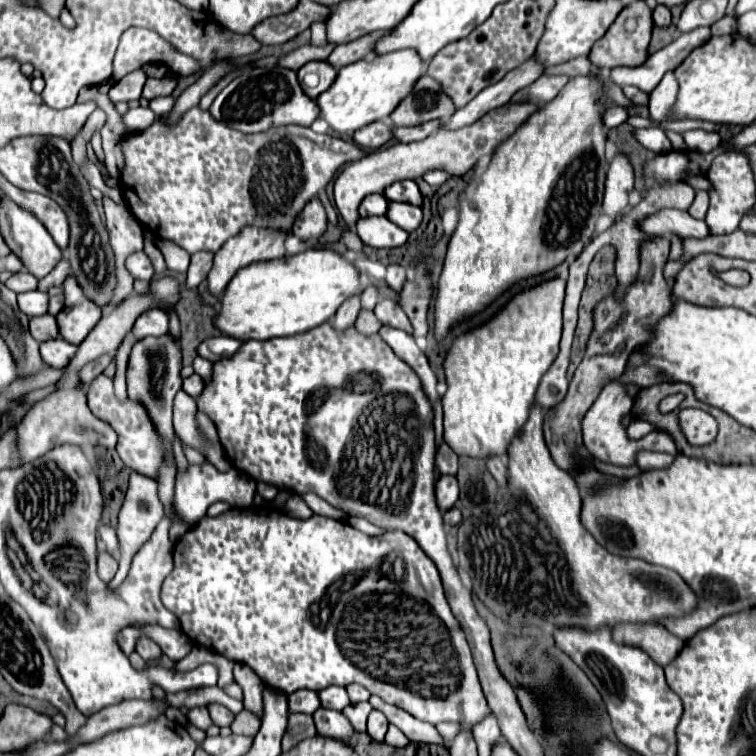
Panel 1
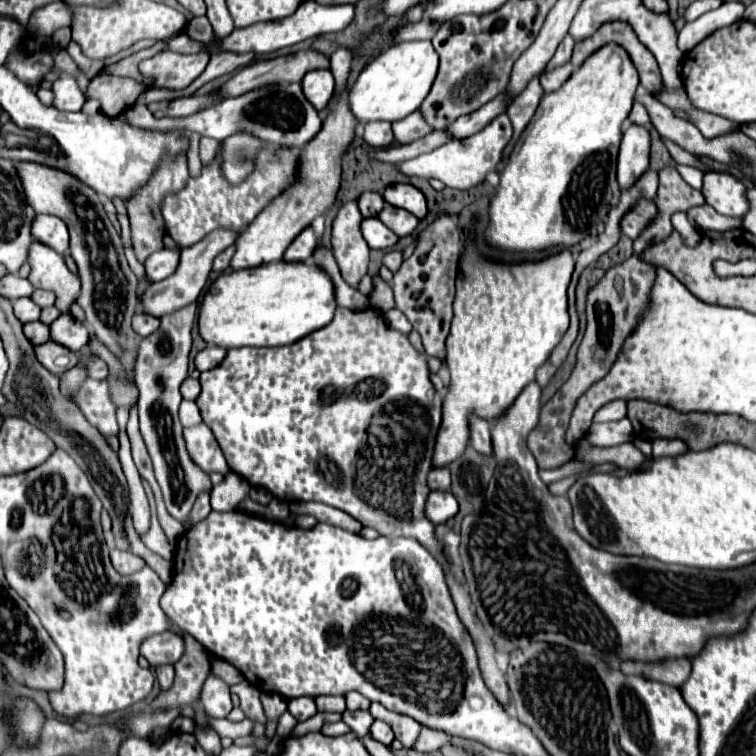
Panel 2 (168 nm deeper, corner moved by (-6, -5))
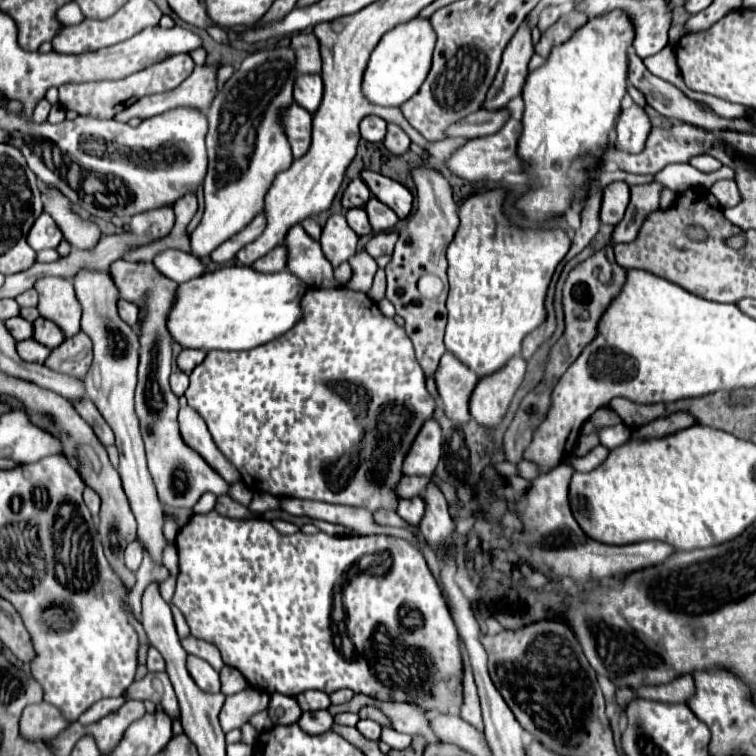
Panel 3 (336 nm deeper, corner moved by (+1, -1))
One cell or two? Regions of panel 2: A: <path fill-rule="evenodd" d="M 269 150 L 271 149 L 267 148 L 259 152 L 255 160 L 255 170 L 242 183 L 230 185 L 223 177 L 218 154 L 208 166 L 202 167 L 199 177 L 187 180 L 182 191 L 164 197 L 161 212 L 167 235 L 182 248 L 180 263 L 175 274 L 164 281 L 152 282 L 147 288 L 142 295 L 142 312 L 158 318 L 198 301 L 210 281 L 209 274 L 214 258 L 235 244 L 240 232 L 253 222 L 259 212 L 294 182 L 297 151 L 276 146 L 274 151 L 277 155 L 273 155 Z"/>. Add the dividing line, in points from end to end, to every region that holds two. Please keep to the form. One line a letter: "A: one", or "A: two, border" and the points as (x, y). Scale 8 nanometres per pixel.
A: two, border (239, 232), (221, 226), (207, 233), (193, 244), (181, 247)

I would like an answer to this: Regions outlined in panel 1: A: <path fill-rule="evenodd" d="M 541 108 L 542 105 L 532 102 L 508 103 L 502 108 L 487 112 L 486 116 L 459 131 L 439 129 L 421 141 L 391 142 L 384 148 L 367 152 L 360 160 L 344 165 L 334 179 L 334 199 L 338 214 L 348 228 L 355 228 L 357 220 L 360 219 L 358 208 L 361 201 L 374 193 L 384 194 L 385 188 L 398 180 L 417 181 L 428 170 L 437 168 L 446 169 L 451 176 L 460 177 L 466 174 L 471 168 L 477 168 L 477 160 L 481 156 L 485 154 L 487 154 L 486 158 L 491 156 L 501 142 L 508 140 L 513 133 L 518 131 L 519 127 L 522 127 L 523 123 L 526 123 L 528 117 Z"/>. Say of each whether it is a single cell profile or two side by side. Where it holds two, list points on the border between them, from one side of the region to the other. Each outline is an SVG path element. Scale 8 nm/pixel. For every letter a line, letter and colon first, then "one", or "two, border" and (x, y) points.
A: one

